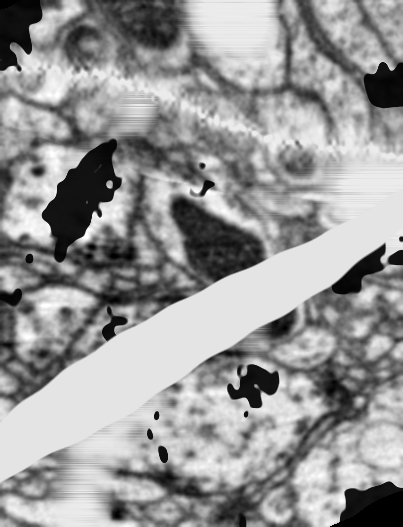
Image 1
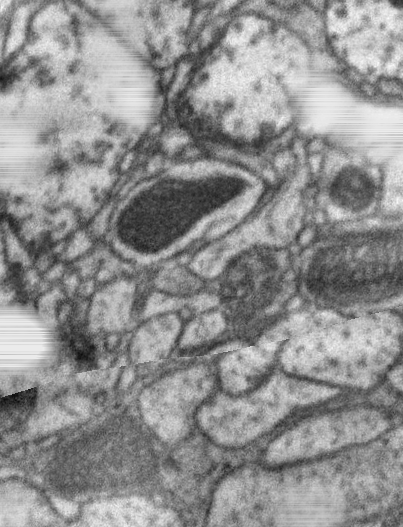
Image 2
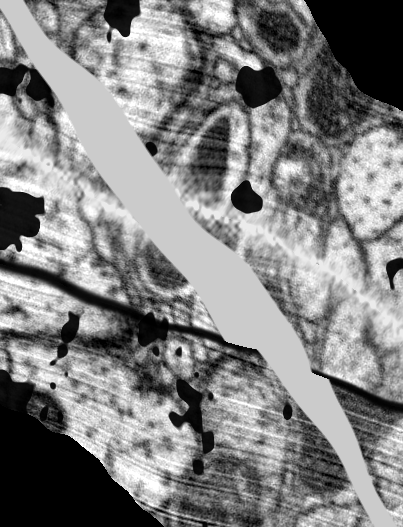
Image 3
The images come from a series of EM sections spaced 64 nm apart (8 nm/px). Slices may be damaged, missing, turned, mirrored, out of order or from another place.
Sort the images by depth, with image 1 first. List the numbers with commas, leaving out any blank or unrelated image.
1, 2, 3

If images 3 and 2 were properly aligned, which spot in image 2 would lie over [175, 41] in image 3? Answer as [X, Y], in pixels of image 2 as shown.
[281, 97]

